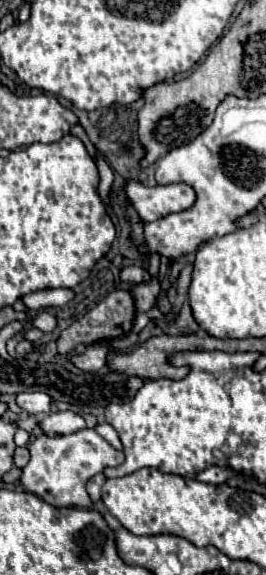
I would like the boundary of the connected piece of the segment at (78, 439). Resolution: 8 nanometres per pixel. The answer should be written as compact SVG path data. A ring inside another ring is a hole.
M82 429L80 433L48 437L40 435L30 443L30 463L22 469L22 485L42 497L54 507L78 507L92 509L92 499L86 493L86 481L106 467L116 467L124 461L124 453L106 443L94 429Z

